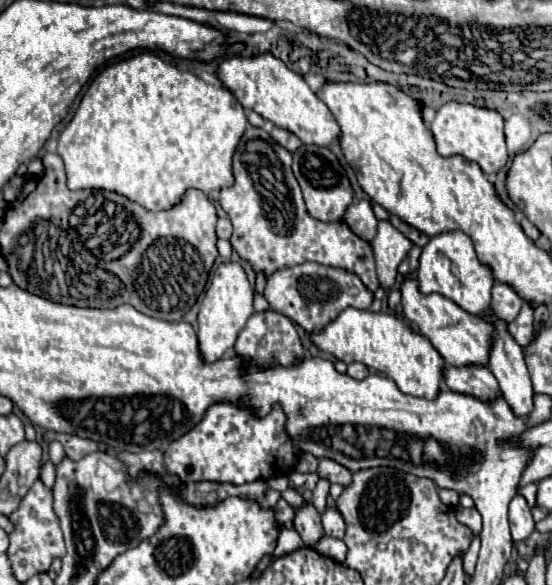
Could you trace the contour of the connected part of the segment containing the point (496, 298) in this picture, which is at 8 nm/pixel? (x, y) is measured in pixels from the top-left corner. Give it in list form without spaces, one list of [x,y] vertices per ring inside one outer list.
[[[495,284],[491,290],[491,306],[479,318],[485,322],[513,322],[523,306],[523,300],[507,284]]]

